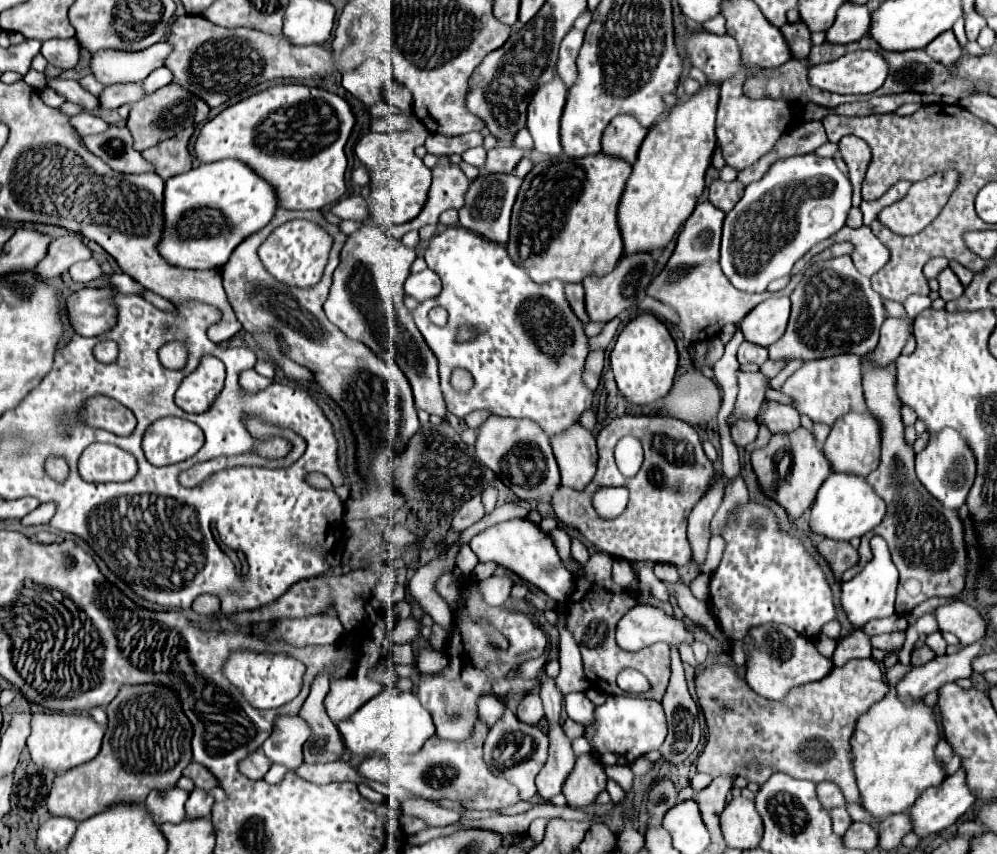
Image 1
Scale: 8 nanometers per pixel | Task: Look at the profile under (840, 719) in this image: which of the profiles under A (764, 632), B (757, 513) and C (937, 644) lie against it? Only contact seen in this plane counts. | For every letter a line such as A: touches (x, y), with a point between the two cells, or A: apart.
A: touches (788, 693)
B: touches (737, 671)
C: apart

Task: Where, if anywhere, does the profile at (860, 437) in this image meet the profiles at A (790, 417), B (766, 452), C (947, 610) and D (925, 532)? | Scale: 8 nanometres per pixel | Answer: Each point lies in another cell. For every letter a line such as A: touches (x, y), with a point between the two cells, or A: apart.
A: apart
B: touches (827, 458)
C: apart
D: touches (880, 441)

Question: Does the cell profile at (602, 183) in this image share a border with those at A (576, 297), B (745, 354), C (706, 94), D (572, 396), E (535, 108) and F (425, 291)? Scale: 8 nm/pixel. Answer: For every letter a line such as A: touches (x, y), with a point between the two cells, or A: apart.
A: touches (573, 282)
B: apart
C: touches (619, 207)
D: touches (528, 273)
E: touches (553, 156)
F: apart

